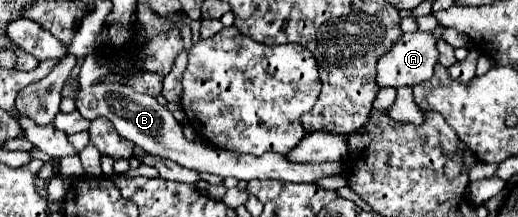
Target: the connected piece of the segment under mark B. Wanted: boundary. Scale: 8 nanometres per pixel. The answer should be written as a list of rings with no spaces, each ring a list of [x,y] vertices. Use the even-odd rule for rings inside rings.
[[[118,81],[96,83],[86,89],[80,89],[76,97],[76,109],[80,111],[82,117],[90,121],[98,117],[106,117],[108,121],[112,121],[112,125],[124,139],[142,147],[146,153],[176,161],[182,167],[188,167],[194,171],[206,171],[220,177],[236,177],[244,181],[278,179],[278,181],[292,181],[292,183],[312,183],[316,179],[339,176],[344,171],[344,163],[342,168],[340,161],[322,164],[290,163],[288,159],[284,159],[284,155],[274,155],[274,153],[266,153],[260,157],[242,155],[242,153],[238,155],[234,151],[226,151],[226,149],[222,151],[218,147],[212,147],[208,141],[186,141],[182,137],[180,123],[172,117],[172,113],[164,105],[160,105],[154,97],[142,95],[134,91],[130,85],[124,85]]]

